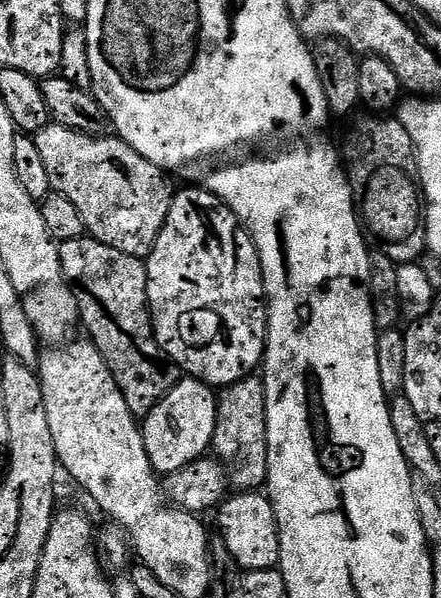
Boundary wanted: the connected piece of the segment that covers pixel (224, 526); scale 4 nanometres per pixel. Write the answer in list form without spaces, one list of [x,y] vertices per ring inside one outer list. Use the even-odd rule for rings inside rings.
[[[253,489],[246,490],[244,493],[230,494],[220,504],[216,515],[217,523],[221,526],[218,527],[219,533],[225,542],[224,550],[229,551],[230,557],[228,556],[228,558],[238,568],[241,566],[240,570],[242,572],[268,571],[280,564],[281,542],[279,541],[279,529],[277,528],[275,509],[268,494],[258,493]]]

